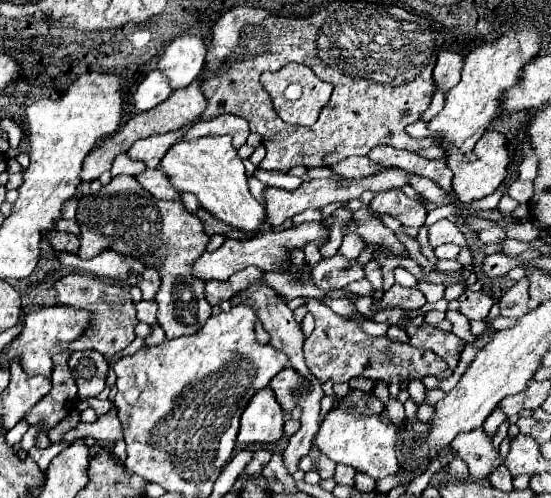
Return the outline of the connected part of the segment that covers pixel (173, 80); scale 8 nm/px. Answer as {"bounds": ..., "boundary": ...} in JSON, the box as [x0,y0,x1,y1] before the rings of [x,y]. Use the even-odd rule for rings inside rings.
{"bounds":[158,34,206,90],"boundary":[[[184,34],[178,36],[160,56],[158,70],[168,78],[172,90],[186,88],[192,84],[204,64],[206,46],[200,36]]]}

